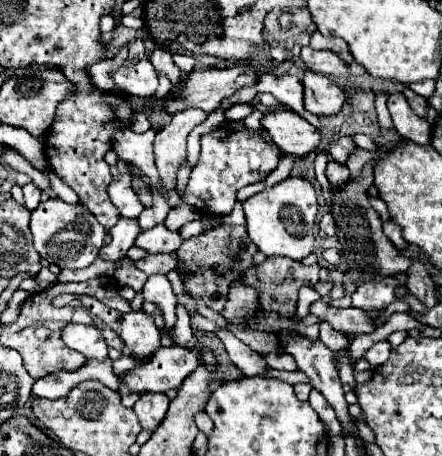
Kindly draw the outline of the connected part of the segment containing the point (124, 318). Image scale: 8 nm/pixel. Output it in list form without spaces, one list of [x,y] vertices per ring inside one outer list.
[[[61,294],[53,298],[53,306],[57,308],[63,308],[67,304],[85,306],[85,310],[101,318],[111,330],[115,330],[121,336],[127,352],[141,362],[151,358],[157,352],[157,348],[161,348],[161,332],[155,326],[153,318],[143,310],[121,314],[85,294]]]

